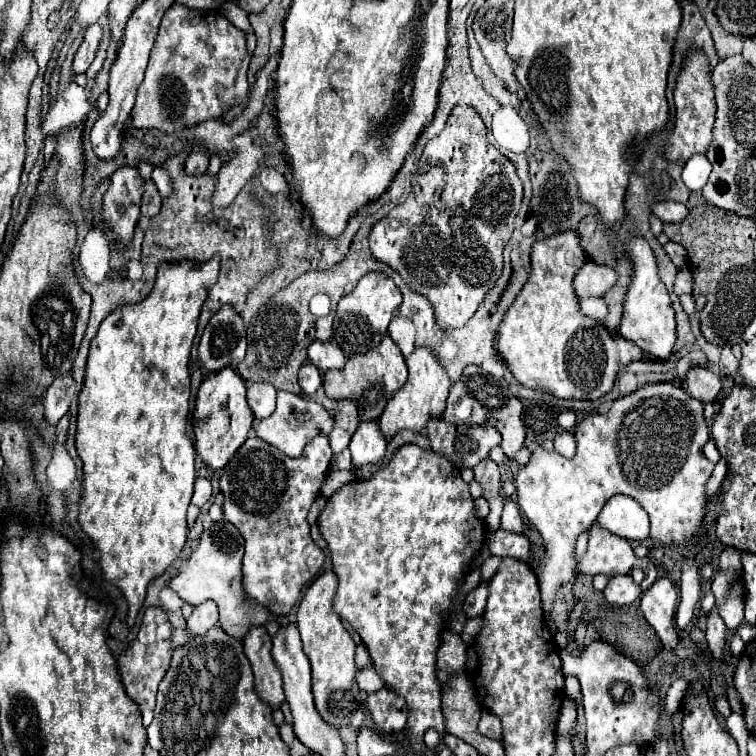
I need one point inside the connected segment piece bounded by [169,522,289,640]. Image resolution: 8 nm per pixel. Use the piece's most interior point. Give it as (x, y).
(213, 572)

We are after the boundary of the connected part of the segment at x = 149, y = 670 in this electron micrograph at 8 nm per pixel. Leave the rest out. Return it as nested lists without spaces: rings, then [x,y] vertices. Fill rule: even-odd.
[[[151,606],[145,610],[141,628],[137,632],[137,638],[133,640],[133,644],[123,650],[117,658],[119,662],[119,672],[125,684],[127,694],[139,704],[139,710],[143,714],[143,726],[147,728],[153,720],[153,710],[155,710],[155,694],[157,694],[157,686],[163,680],[169,664],[171,664],[171,656],[175,652],[175,646],[171,644],[171,634],[173,634],[173,626],[169,622],[169,614],[159,608],[159,606]]]

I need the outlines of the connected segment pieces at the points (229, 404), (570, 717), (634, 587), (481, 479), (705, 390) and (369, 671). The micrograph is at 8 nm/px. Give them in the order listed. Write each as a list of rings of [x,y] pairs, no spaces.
[[[223,368],[223,372],[207,374],[199,386],[199,394],[195,400],[193,414],[193,430],[197,436],[195,448],[197,454],[211,470],[223,468],[237,448],[247,440],[247,432],[251,430],[255,416],[251,406],[247,404],[247,384],[233,368]]]
[[[563,702],[561,714],[559,714],[559,728],[561,728],[567,736],[571,736],[571,728],[573,728],[575,718],[577,718],[575,704],[573,704],[573,702]]]
[[[625,574],[625,576],[613,576],[603,594],[607,602],[612,605],[630,605],[641,596],[641,588],[639,584],[633,582],[629,574]]]
[[[485,458],[483,462],[479,462],[475,468],[475,480],[481,484],[483,488],[483,496],[485,500],[489,502],[491,506],[491,512],[489,516],[485,518],[487,526],[491,530],[497,530],[499,528],[499,516],[501,516],[501,510],[503,510],[503,496],[501,496],[501,480],[499,480],[499,466],[491,460],[491,458]]]
[[[695,366],[689,370],[689,379],[686,377],[686,391],[689,396],[701,400],[703,404],[715,402],[721,392],[721,376],[719,372],[707,368],[707,366]]]
[[[369,662],[365,668],[361,668],[359,672],[357,672],[357,684],[359,684],[359,688],[361,690],[365,690],[365,692],[377,692],[377,690],[381,690],[385,684],[383,684],[383,680],[381,680],[381,676],[375,672],[375,666],[373,666],[373,662]]]

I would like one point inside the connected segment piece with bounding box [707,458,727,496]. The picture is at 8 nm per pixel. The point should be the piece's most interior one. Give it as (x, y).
(720, 470)

